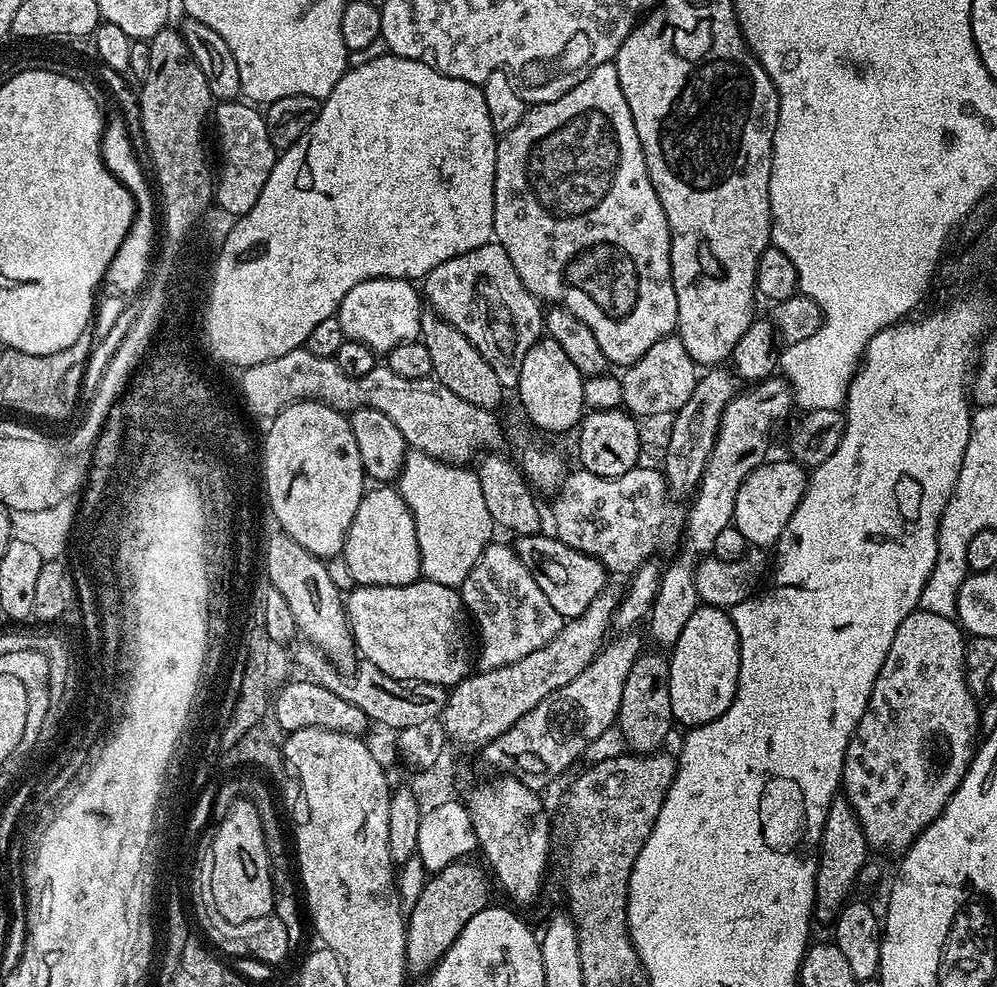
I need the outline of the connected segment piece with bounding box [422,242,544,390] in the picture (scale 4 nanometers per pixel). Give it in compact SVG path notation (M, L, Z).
M489 242L478 246L478 250L470 250L442 262L433 272L423 277L422 292L427 303L428 300L432 303L429 304L431 311L450 322L450 326L462 330L462 334L474 342L478 354L482 354L482 358L490 362L490 370L498 374L498 382L502 382L506 390L515 389L520 383L522 358L526 358L526 350L530 350L530 346L541 339L544 317L541 301L532 296L526 286L522 286L522 278L518 278L518 270L514 270L514 262L510 262L510 254L506 254L504 247Z

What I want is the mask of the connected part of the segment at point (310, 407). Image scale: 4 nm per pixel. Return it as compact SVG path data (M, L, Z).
M303 400L297 404L291 404L284 408L277 416L271 417L268 433L262 439L262 466L264 469L264 488L270 494L270 500L273 504L274 513L277 514L276 524L283 535L294 538L298 546L306 546L310 554L321 558L331 558L343 553L346 534L350 530L350 522L354 522L354 514L358 510L358 502L364 497L366 491L366 477L362 458L358 454L358 442L354 442L354 434L348 425L348 416L343 412L334 410L325 404L319 404L317 400Z

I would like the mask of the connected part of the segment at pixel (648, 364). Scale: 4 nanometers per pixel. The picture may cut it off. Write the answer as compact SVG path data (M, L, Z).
M673 334L654 342L638 362L627 365L623 369L622 382L623 407L637 418L643 416L671 417L694 394L694 386L698 379L698 365L690 358L686 346L679 335Z

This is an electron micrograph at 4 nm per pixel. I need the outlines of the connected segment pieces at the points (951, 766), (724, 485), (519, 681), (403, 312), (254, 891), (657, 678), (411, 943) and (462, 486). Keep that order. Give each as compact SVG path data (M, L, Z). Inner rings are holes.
M923 610L911 612L890 642L890 654L882 662L868 709L858 722L844 759L842 792L856 812L869 849L889 848L903 853L920 831L938 818L968 772L978 740L981 709L964 681L965 643L965 633L953 617Z
M773 374L767 380L745 388L748 388L745 392L744 389L737 391L735 398L728 403L722 414L714 450L710 450L706 470L691 497L692 505L688 512L686 508L686 515L682 520L682 539L678 551L671 557L673 560L668 565L663 565L660 574L660 585L652 603L650 621L652 620L653 638L665 646L678 642L682 626L686 626L690 614L694 614L694 610L701 603L696 589L696 567L702 558L713 551L718 534L733 523L732 515L742 482L769 459L768 435L771 434L772 427L794 412L792 388L788 381L779 375Z
M612 590L601 592L594 602L590 602L590 606L586 606L582 615L571 617L564 629L542 650L534 650L534 654L528 654L510 666L492 668L489 672L477 671L455 685L448 692L442 717L447 739L453 745L483 749L484 745L494 742L494 738L506 734L506 730L510 730L510 726L514 726L522 714L530 714L530 710L534 710L542 698L574 682L574 678L578 678L578 674L590 666L590 662L605 646L604 635L608 627L613 627L617 603L617 593L615 596Z
M383 276L358 282L358 286L354 286L354 290L342 298L338 309L344 335L354 342L362 342L362 346L370 346L377 354L387 354L394 350L394 346L419 337L422 311L420 300L422 304L421 293L411 280Z
M248 799L245 804L228 804L231 813L220 829L216 842L216 900L220 900L220 912L232 916L232 924L250 922L251 919L273 915L272 869L263 838L262 820L258 810Z
M641 651L630 674L626 674L622 686L622 702L618 717L618 729L623 736L623 743L633 753L651 754L665 747L664 739L674 729L670 710L670 666L669 657L660 652ZM632 747L632 748L630 748Z
M453 862L447 864L441 872L429 875L427 877L428 881L424 884L424 889L416 896L416 905L410 908L410 911L407 913L406 927L408 930L408 937L406 938L406 954L408 955L409 969L431 969L432 965L437 964L437 962L444 957L446 950L450 950L454 938L458 938L458 934L466 926L466 922L470 922L470 918L474 918L474 914L483 912L485 908L489 907L489 873L485 871L483 867L480 869L476 864L464 863L468 862Z
M409 451L400 468L398 491L414 518L423 579L459 589L466 574L474 570L474 562L478 562L485 548L494 540L492 536L494 525L490 518L490 510L486 510L486 501L482 498L482 485L478 483L475 471L468 466L447 464L444 460L434 458L425 452Z

